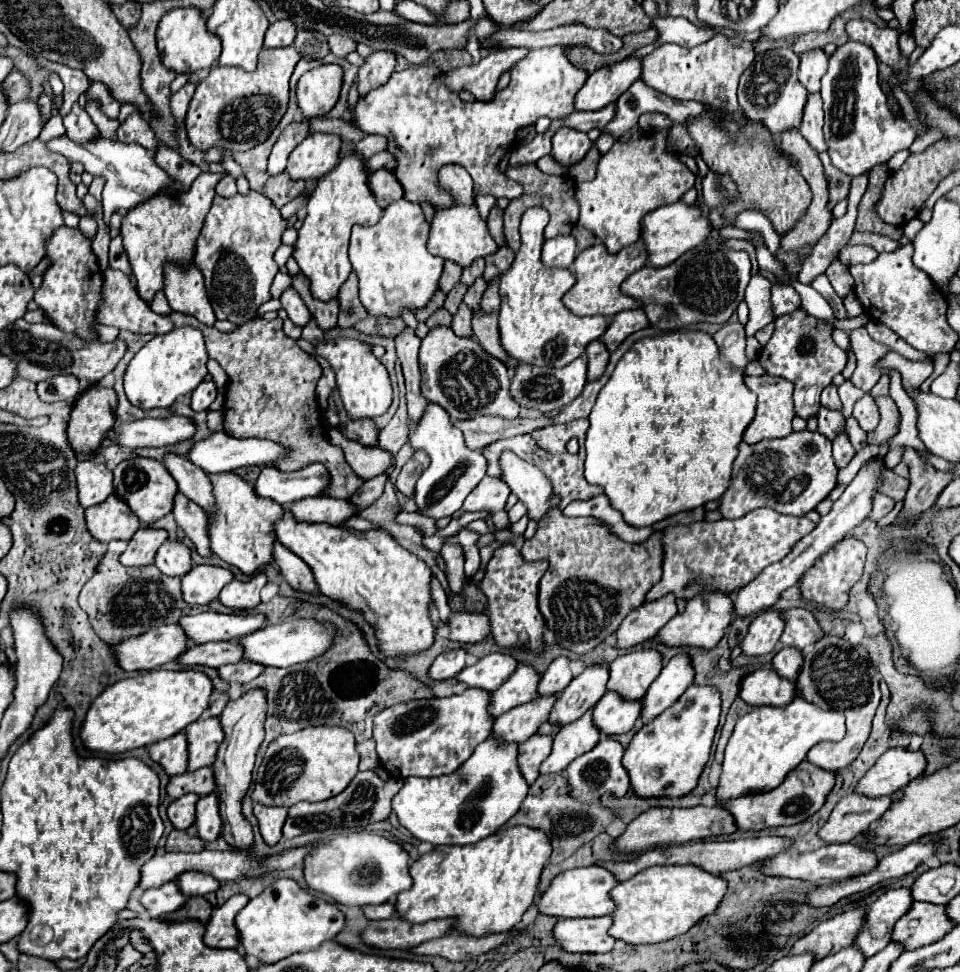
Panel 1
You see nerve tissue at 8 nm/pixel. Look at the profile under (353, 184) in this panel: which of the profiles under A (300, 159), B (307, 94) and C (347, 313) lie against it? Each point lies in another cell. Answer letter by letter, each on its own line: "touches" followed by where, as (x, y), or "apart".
A: touches (332, 169)
B: apart
C: touches (343, 284)

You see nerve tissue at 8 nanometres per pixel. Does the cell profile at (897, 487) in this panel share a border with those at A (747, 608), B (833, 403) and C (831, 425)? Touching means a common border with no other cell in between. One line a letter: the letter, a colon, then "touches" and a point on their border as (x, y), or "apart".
A: touches (880, 478)
B: apart
C: apart

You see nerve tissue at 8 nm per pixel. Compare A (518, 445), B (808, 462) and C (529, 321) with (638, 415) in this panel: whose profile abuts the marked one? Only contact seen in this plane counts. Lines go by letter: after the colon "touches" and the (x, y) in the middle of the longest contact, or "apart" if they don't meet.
A: touches (584, 461)
B: touches (732, 470)
C: apart

